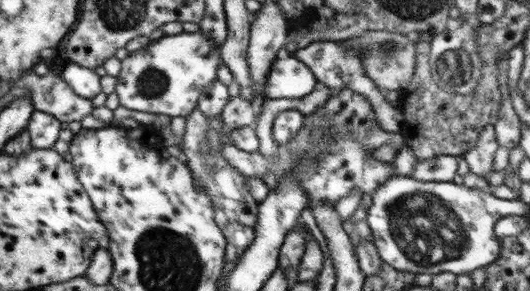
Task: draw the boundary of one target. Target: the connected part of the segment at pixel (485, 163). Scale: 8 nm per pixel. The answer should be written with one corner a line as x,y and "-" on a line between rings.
485,127
476,146
464,154
469,170
479,177
489,176
493,172
493,156
497,148
499,143
495,140
494,127

